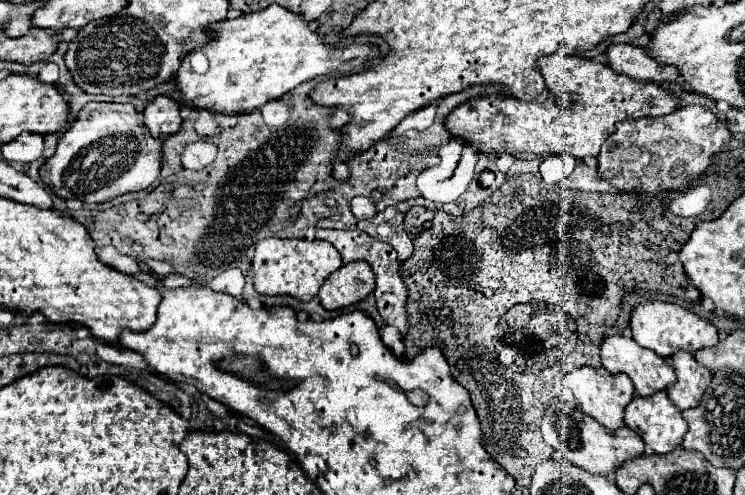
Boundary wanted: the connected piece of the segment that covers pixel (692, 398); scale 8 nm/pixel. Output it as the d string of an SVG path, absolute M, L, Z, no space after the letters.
M682 350L672 356L672 366L676 370L678 380L668 386L668 396L670 400L680 408L694 408L700 404L700 396L704 394L704 388L708 386L708 380L712 380L712 374L708 368L700 366L696 358Z

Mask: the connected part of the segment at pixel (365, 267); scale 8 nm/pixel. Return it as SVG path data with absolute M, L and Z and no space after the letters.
M358 260L348 262L322 284L318 298L326 310L338 310L358 300L364 300L374 290L374 272L370 264Z

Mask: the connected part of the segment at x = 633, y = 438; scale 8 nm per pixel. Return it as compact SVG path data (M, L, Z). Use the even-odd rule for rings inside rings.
M572 408L572 424L576 424L576 436L568 436L568 444L564 444L566 448L562 452L562 460L576 464L576 466L580 466L592 474L606 476L608 472L616 470L628 458L634 458L634 456L644 452L642 436L638 436L628 426L622 426L618 430L608 430L602 424L598 424L592 416L584 414L578 408Z

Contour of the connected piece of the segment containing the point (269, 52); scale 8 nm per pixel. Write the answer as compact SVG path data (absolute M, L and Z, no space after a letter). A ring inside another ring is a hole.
M278 4L214 24L212 40L182 60L174 76L176 86L198 108L226 114L250 112L320 74L348 72L372 58L380 58L380 48L374 44L350 44L346 48L324 44L316 28L316 22Z

